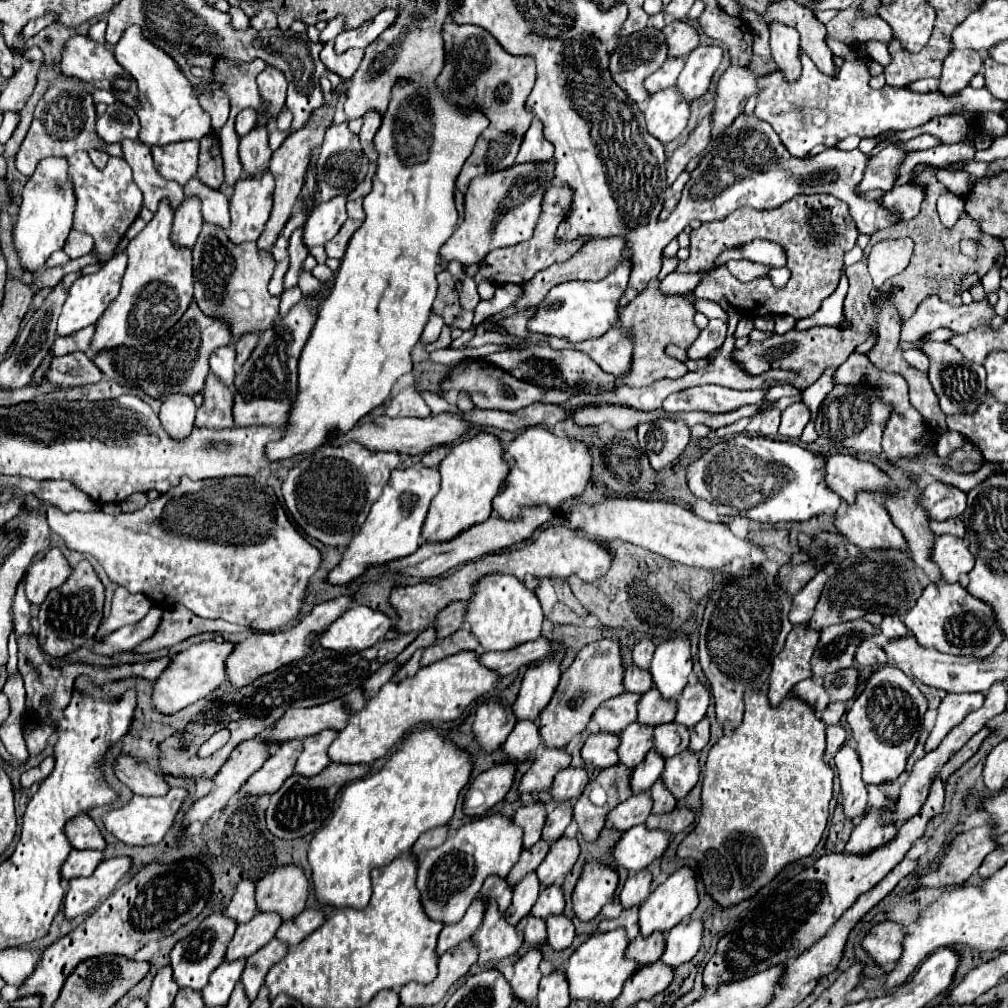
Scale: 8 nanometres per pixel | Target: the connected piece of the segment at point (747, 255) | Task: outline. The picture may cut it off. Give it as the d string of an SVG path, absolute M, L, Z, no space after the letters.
M757 240L747 246L737 246L733 250L725 250L719 256L719 262L715 262L715 264L721 266L729 260L753 260L753 262L769 264L775 268L787 264L787 256L785 256L783 246L777 246L775 242L767 242L767 240Z

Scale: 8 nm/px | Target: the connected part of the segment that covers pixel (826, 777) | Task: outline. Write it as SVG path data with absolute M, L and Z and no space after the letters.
M747 690L743 722L731 734L723 734L709 750L701 816L677 848L677 856L695 862L709 896L717 904L733 906L753 896L787 864L809 856L815 850L827 826L833 786L833 770L823 756L825 724L807 702L789 694L779 706L771 706L763 690Z

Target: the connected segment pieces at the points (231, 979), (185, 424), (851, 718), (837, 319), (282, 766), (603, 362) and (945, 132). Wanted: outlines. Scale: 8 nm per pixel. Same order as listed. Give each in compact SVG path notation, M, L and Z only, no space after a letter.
M237 958L233 962L223 960L215 968L215 972L211 974L209 984L203 988L205 1006L225 1006L227 1004L227 1000L229 1000L229 996L233 992L233 986L241 978L245 962L247 962L245 958Z
M169 394L169 396L165 396L165 400L161 404L159 418L161 418L161 424L169 432L171 438L183 440L193 430L195 410L197 408L195 408L191 396Z
M881 666L871 674L863 692L847 714L847 724L855 742L855 750L863 764L865 784L885 784L897 780L905 770L905 762L913 752L923 716L927 712L927 698L917 688L915 680L905 676L895 666Z
M843 274L839 281L837 290L823 300L821 308L803 318L803 320L797 320L795 328L797 330L807 330L807 328L815 328L815 326L835 326L835 328L843 328L847 326L847 320L845 320L845 314L843 314L843 302L848 292L848 278Z
M289 740L283 742L283 746L273 752L267 762L249 776L249 780L241 786L239 794L241 796L263 796L263 794L275 794L281 784L293 774L295 758L299 756L301 742L299 740Z
M611 328L607 330L607 334L603 338L595 338L595 340L587 340L587 342L579 342L576 344L569 343L563 339L553 336L545 336L543 334L531 334L528 339L530 344L548 343L551 348L556 350L575 349L585 352L597 366L601 366L603 372L613 374L613 376L621 376L627 368L629 368L629 360L631 360L631 342L621 334L619 328Z
M951 114L951 116L937 116L931 122L927 122L925 126L919 128L911 128L905 132L895 132L882 137L881 141L886 140L911 140L919 134L933 134L937 136L943 144L957 144L961 140L965 140L967 136L967 122L961 114Z

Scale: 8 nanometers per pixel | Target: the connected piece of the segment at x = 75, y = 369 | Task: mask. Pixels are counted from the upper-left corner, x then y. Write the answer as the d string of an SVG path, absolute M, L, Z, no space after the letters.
M83 352L53 358L49 370L45 372L45 380L49 380L55 386L85 386L95 384L101 378L103 374Z

